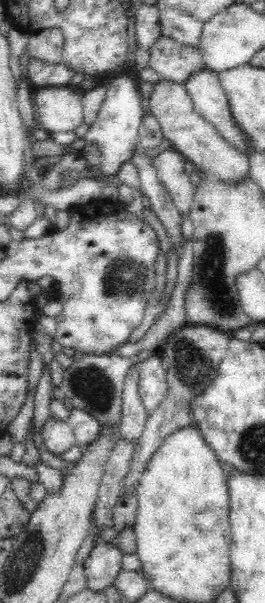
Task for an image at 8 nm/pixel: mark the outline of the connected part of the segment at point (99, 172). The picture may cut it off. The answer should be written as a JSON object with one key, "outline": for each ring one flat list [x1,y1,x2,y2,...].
{"outline":[[123,74,107,82,106,97,100,106,95,121,91,124,89,132,85,134,85,145,77,155,86,160,86,167,94,172,97,180,105,180,117,174,125,162,131,161,135,148,139,146,139,126,145,111,141,108,142,95,137,82]]}

